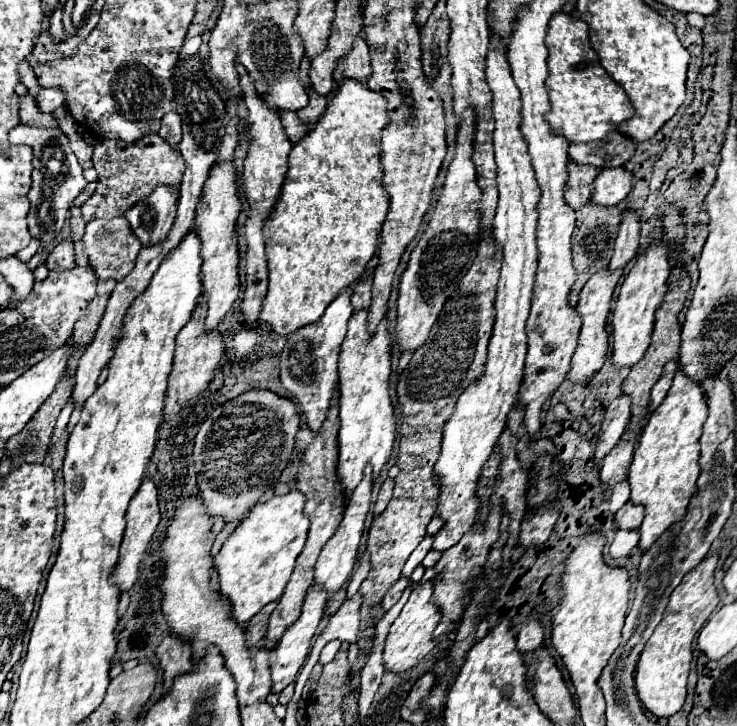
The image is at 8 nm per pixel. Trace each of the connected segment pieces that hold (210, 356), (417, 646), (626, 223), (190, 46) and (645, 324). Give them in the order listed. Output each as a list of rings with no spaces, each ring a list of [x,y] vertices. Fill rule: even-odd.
[[[205,293],[199,297],[197,307],[193,311],[191,321],[181,329],[181,333],[177,335],[177,349],[175,349],[175,363],[173,363],[173,371],[169,375],[169,387],[167,387],[167,399],[165,399],[165,411],[163,417],[171,417],[175,415],[191,397],[195,397],[197,393],[205,391],[213,379],[215,367],[221,361],[223,355],[223,339],[221,333],[217,329],[213,331],[205,331]]]
[[[425,581],[425,583],[415,585],[415,589],[413,589],[409,601],[405,603],[401,615],[395,619],[395,623],[389,629],[389,635],[385,641],[385,651],[383,651],[383,661],[385,661],[387,669],[393,673],[401,673],[401,671],[415,667],[437,645],[433,631],[439,625],[443,615],[441,615],[441,609],[431,601],[433,583],[435,581]]]
[[[625,211],[623,213],[623,223],[619,229],[619,235],[615,239],[615,255],[609,263],[609,271],[617,271],[617,269],[625,269],[635,257],[637,257],[637,249],[639,249],[639,219],[637,213],[633,211]]]
[[[200,35],[186,39],[181,48],[181,55],[179,59],[181,62],[187,62],[189,55],[194,55],[198,53],[199,47],[202,42],[202,37]]]
[[[651,243],[641,249],[633,269],[627,273],[627,277],[621,285],[621,293],[615,303],[615,311],[613,311],[615,347],[613,347],[611,361],[615,363],[615,367],[631,367],[645,355],[645,351],[651,343],[655,311],[661,307],[665,293],[667,293],[669,273],[671,273],[671,265],[669,265],[669,255],[667,255],[665,245]]]

